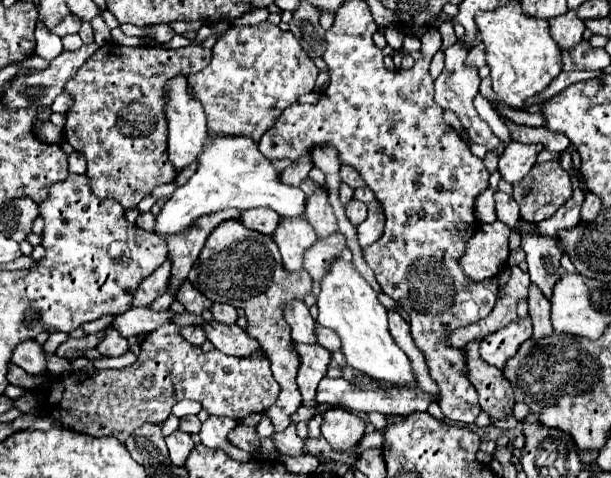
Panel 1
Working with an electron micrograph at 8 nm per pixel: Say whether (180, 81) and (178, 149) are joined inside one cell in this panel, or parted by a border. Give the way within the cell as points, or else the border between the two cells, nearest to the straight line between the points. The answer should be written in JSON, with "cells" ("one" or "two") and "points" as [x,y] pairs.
{"cells":"one","points":[[182,121],[178,143]]}

